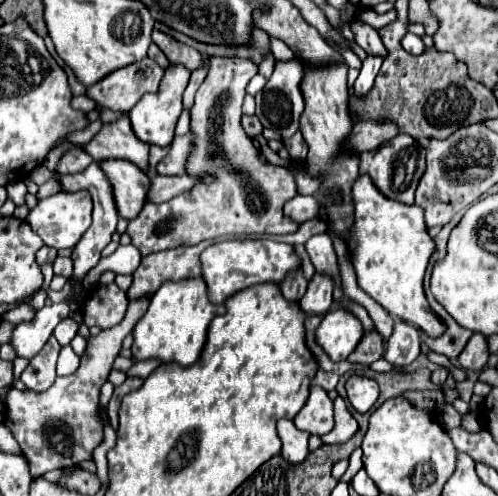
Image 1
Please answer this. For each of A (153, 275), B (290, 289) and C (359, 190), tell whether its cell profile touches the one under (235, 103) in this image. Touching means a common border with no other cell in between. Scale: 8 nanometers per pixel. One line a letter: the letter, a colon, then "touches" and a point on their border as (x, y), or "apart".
A: touches (171, 248)
B: apart
C: apart

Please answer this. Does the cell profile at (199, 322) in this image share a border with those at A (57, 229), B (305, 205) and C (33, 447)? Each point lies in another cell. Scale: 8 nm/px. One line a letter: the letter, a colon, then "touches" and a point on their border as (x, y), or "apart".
A: apart
B: apart
C: touches (142, 315)

